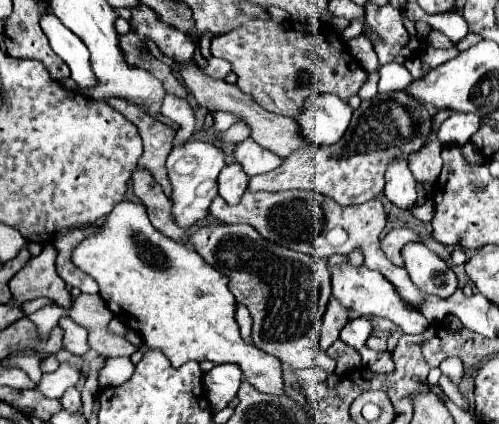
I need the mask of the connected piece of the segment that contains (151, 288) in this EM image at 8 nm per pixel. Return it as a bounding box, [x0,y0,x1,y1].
[73,203,285,395]

